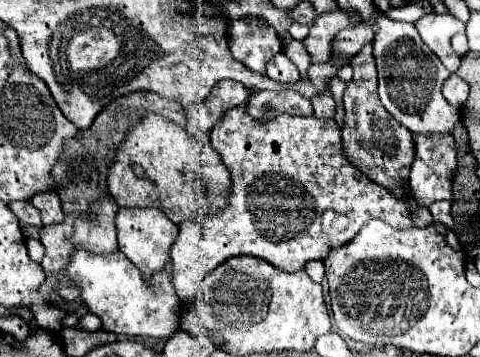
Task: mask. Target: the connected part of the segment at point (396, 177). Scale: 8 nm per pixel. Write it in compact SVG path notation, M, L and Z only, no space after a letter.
M364 46L356 58L350 62L354 70L354 78L348 82L344 90L344 128L342 128L342 142L348 154L348 160L358 166L372 182L384 186L396 198L404 198L404 194L410 194L408 190L408 176L410 166L416 158L416 148L412 134L400 126L386 110L380 106L378 98L378 80L376 80L376 64L372 56L372 46Z

